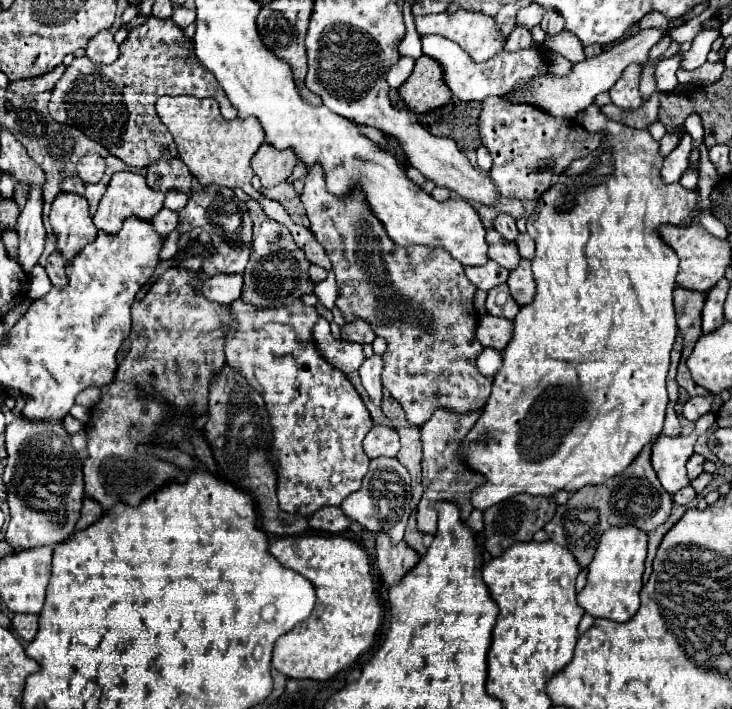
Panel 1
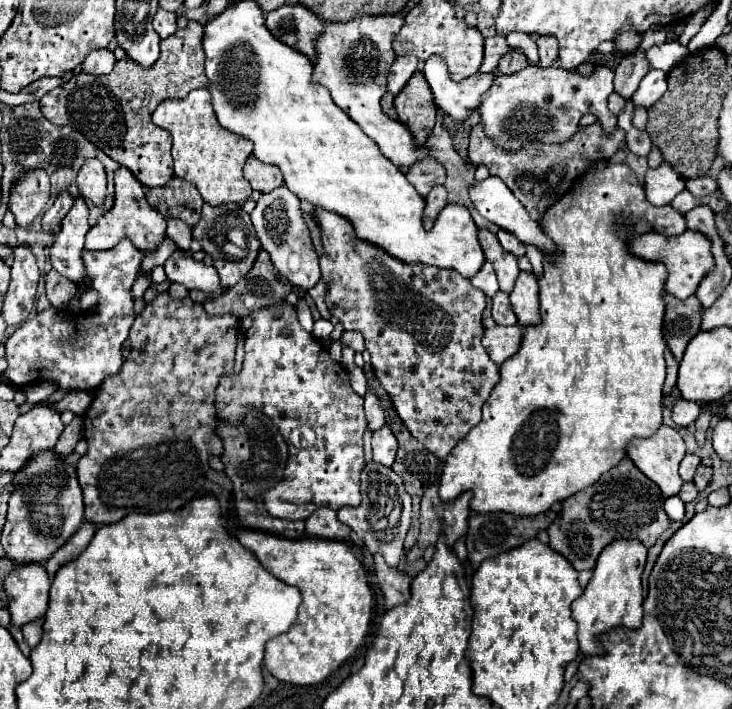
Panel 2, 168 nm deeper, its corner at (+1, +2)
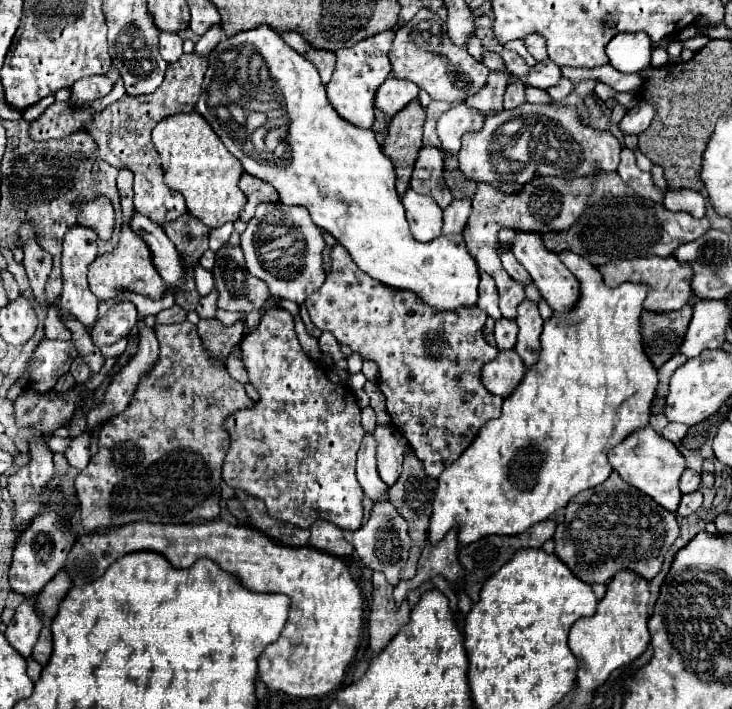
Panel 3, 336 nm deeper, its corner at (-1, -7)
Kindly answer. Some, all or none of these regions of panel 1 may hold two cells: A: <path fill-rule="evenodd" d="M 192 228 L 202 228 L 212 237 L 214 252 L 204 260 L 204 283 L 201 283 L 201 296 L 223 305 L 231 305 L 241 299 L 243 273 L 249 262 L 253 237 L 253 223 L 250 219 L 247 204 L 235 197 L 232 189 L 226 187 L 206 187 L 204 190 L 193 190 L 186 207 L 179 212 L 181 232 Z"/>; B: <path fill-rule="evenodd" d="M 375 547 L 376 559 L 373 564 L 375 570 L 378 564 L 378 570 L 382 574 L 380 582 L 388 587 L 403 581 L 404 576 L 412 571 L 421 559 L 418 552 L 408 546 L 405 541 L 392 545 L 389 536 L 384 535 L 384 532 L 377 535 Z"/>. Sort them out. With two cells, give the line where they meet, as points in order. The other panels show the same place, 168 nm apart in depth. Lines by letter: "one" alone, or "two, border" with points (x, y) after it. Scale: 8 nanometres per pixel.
A: two, border (242, 275), (239, 273), (215, 273), (206, 277)
B: one

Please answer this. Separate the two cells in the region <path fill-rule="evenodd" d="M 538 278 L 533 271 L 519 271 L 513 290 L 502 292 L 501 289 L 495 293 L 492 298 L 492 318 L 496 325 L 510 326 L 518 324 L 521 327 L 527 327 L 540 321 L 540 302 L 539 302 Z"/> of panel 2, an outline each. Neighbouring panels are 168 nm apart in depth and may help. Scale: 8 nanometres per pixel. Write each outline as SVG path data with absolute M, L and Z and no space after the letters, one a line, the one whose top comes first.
M519 271L513 290L509 293L510 304L521 327L540 321L538 278L533 271Z
M501 289L492 298L492 318L496 325L510 326L518 324L517 315L510 304L509 293Z

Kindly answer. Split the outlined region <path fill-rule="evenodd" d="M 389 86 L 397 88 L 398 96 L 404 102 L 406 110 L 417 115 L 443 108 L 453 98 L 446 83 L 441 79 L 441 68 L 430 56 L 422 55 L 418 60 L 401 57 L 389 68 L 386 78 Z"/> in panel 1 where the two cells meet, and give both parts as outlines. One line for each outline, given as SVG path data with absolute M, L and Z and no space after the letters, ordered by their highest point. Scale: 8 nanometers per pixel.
M430 56L415 61L412 75L397 89L406 110L417 115L443 108L453 98L441 79L441 68Z
M401 57L396 64L389 68L387 75L387 82L392 88L399 89L407 78L412 75L413 68L415 66L415 60L411 57Z

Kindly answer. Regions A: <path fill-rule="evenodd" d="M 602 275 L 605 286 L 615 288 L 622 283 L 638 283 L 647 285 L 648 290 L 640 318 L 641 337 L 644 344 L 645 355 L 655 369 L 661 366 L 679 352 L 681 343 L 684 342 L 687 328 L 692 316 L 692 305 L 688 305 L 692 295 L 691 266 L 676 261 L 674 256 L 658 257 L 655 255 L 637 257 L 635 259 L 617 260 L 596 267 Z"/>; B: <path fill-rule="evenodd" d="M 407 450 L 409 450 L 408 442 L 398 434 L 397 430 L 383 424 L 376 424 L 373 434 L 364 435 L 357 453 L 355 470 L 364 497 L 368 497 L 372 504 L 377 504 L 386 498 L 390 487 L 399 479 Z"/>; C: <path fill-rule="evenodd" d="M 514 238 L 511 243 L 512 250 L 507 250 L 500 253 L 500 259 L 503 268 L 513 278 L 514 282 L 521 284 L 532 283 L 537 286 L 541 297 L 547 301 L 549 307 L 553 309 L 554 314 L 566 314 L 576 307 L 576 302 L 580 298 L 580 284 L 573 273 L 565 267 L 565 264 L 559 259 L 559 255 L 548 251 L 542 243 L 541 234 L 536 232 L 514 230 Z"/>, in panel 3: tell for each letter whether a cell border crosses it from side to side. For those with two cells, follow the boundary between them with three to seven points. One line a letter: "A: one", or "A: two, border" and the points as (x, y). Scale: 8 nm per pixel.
A: two, border (687, 304), (685, 303), (678, 309), (663, 312), (643, 310)
B: two, border (373, 434), (377, 472), (389, 488)
C: two, border (511, 250), (512, 255), (531, 280)

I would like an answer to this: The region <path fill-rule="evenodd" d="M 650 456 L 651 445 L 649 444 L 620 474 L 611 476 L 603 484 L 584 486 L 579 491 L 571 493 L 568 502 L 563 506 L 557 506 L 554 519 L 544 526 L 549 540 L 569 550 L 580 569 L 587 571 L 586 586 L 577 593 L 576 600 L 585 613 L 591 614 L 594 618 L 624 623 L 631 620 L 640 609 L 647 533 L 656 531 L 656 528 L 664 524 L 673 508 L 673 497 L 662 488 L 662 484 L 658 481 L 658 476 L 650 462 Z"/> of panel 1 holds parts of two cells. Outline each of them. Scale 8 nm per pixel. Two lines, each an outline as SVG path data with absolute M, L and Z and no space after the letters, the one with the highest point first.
M649 444L620 474L611 476L603 484L584 486L579 491L571 493L568 502L563 506L557 506L554 519L544 526L549 540L569 550L580 569L588 569L600 537L608 529L631 526L649 533L656 531L656 528L659 528L670 517L673 497L662 488L662 484L658 481L650 456L651 445Z
M631 526L613 527L604 532L588 565L586 586L577 593L577 604L594 618L628 622L640 609L646 560L647 532Z

